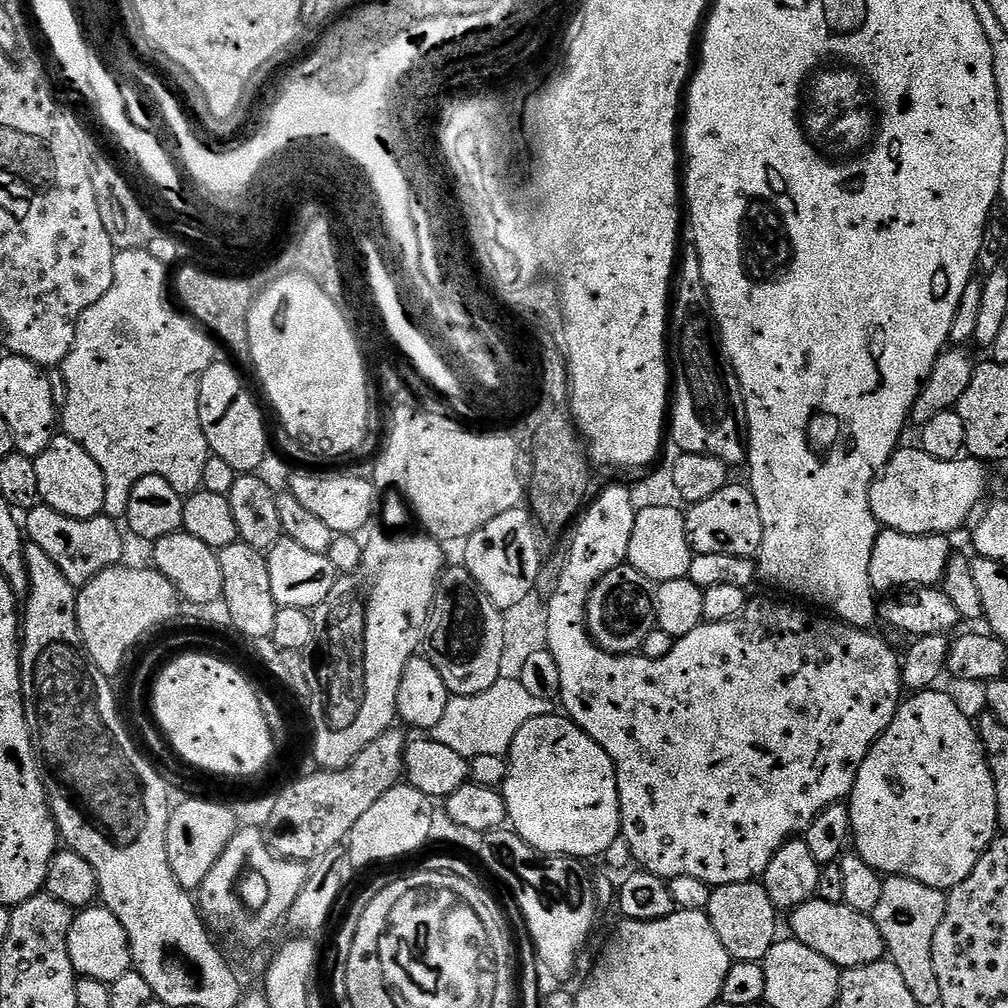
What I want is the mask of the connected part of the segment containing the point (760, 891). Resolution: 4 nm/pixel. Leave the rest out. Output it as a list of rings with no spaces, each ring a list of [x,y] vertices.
[[[747,880],[713,887],[707,914],[714,926],[714,934],[722,938],[722,946],[726,946],[733,961],[763,961],[765,954],[772,949],[772,945],[778,939],[776,933],[778,909],[774,902],[770,902],[770,894],[766,894],[763,883]]]

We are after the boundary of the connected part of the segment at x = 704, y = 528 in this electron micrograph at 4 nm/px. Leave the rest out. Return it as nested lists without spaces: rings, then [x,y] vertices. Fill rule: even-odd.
[[[729,482],[718,494],[687,509],[684,521],[693,553],[755,557],[762,546],[762,514],[751,487]]]

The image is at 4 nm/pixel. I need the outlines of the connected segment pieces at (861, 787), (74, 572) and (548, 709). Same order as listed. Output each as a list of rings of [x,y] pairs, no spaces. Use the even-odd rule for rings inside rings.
[[[940,690],[909,695],[866,754],[850,797],[850,840],[856,855],[875,872],[885,877],[914,878],[922,886],[950,890],[970,878],[970,870],[978,866],[978,858],[996,839],[998,794],[994,794],[994,778],[974,720],[958,710],[947,691],[936,691]]]
[[[42,502],[36,507],[27,509],[22,524],[26,529],[26,536],[31,543],[42,546],[42,550],[50,557],[50,562],[66,574],[66,582],[70,582],[81,589],[89,584],[98,574],[102,574],[107,568],[115,568],[121,563],[124,556],[124,536],[115,519],[103,514],[94,518],[79,520],[78,518],[66,518],[66,514],[58,514],[58,510],[48,508]]]
[[[501,676],[482,694],[449,697],[441,721],[437,727],[430,730],[430,738],[469,760],[478,756],[505,757],[526,722],[531,718],[553,716],[557,710],[555,701],[535,698],[534,694],[523,686],[519,677]]]

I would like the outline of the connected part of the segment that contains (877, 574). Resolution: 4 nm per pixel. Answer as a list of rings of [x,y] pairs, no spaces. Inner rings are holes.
[[[884,528],[876,535],[874,550],[870,550],[870,582],[873,593],[892,594],[897,590],[934,588],[944,579],[944,571],[954,549],[948,545],[949,537],[911,536],[893,528]]]

